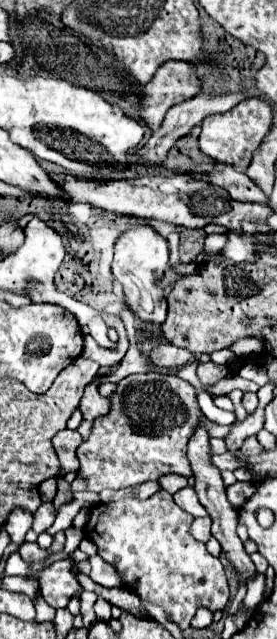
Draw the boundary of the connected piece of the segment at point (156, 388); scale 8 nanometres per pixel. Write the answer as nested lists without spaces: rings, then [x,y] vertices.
[[[160,371],[130,375],[118,383],[118,391],[110,397],[110,401],[112,411],[106,417],[94,419],[88,441],[78,447],[80,473],[88,477],[88,485],[94,487],[96,493],[100,493],[102,489],[124,489],[144,481],[158,481],[158,477],[166,473],[192,476],[191,465],[186,457],[186,445],[188,437],[192,437],[192,429],[196,429],[196,425],[204,425],[206,417],[198,407],[196,389],[190,383],[174,375],[164,375]]]

